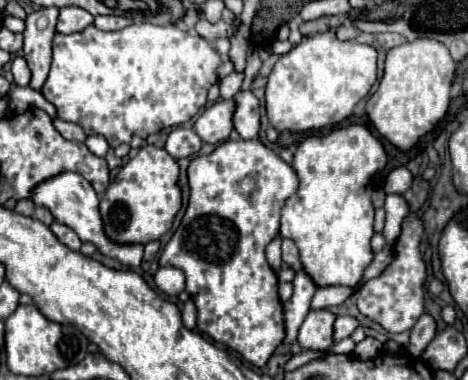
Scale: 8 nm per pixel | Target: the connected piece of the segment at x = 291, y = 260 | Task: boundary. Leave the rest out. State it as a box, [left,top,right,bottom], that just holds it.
[283,239,301,271]

